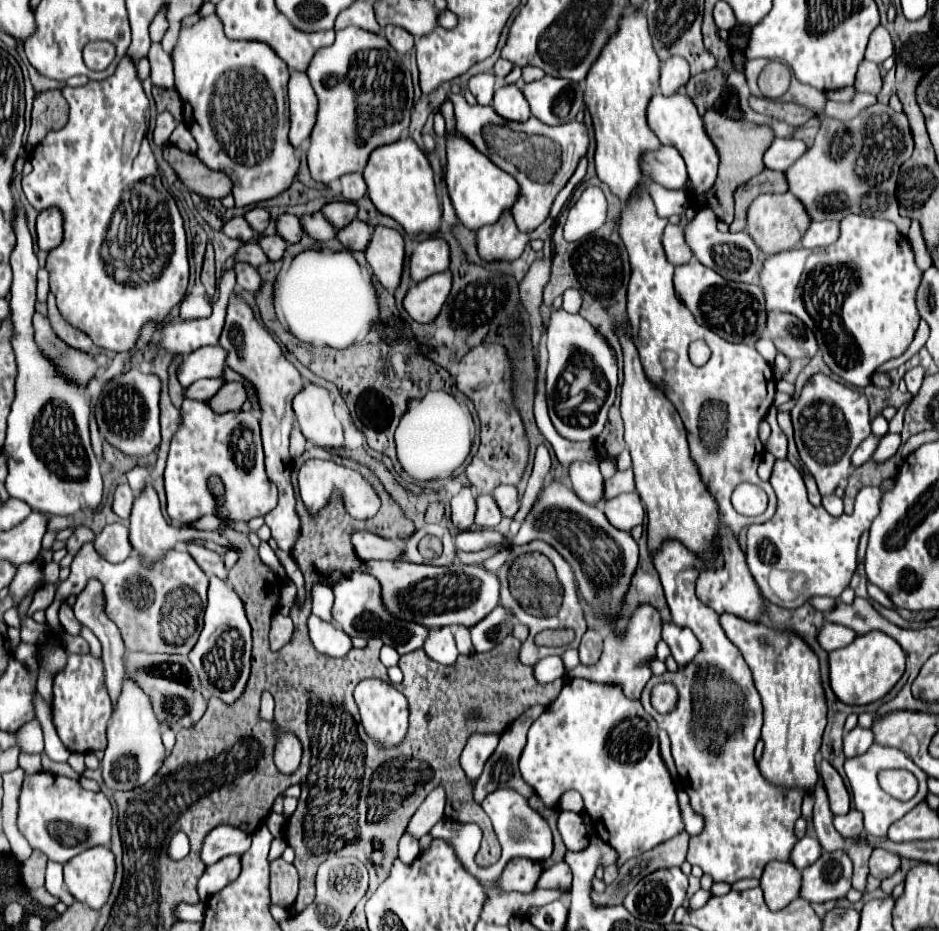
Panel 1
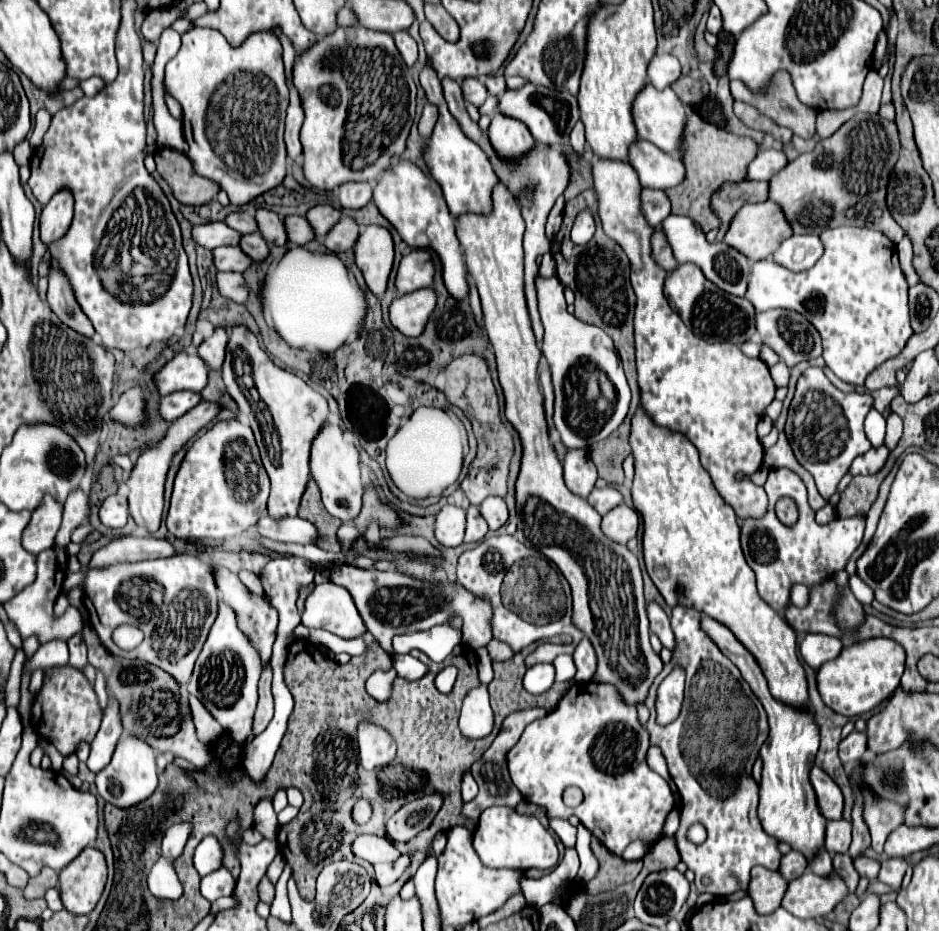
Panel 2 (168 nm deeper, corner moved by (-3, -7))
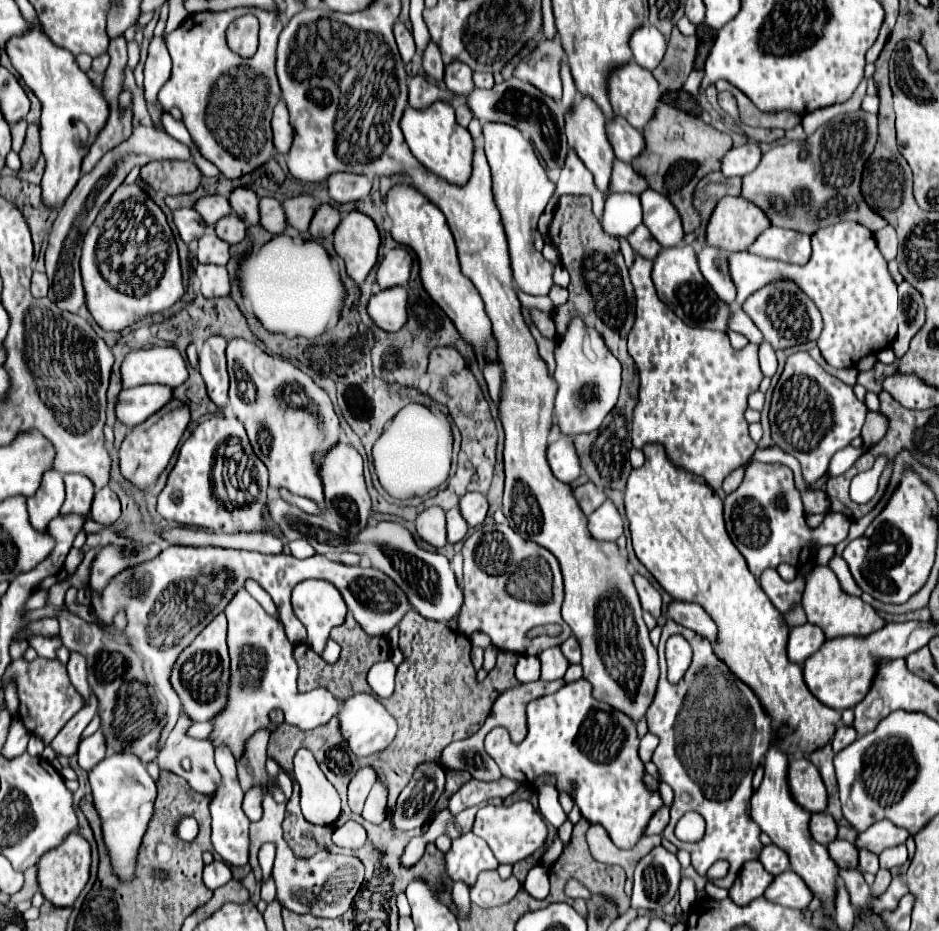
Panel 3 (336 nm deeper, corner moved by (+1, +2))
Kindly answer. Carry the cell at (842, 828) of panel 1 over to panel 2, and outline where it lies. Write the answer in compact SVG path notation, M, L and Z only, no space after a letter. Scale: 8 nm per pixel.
M828 821L826 823L826 851L830 855L836 853L848 853L850 847L850 823L840 821Z

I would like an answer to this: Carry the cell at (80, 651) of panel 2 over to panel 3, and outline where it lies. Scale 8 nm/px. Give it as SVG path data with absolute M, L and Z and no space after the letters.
M70 652L70 660L68 660L68 676L70 676L70 682L74 684L74 688L86 698L86 704L88 704L88 694L90 694L90 686L88 686L88 680L86 680L86 660L82 658L82 654L76 654L76 652Z

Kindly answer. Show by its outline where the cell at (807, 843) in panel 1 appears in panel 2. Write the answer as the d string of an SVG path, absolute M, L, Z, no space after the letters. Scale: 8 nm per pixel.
M790 851L790 853L786 853L786 855L780 859L778 873L780 873L786 881L792 881L792 879L800 877L806 869L808 869L808 867L806 867L806 859L802 859L802 855L798 855L796 851Z

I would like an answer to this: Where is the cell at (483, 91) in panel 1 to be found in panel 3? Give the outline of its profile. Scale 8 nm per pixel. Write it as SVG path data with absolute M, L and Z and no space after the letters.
M452 62L446 66L444 84L448 90L456 92L458 96L466 96L466 94L470 94L470 90L474 90L472 70L462 62Z

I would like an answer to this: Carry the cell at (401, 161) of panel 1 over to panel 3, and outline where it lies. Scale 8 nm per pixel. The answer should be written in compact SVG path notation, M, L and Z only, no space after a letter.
M394 184L386 194L386 212L392 220L392 238L400 244L410 246L418 254L420 278L426 292L452 318L462 338L470 342L478 354L496 360L496 344L492 340L490 320L484 312L484 302L474 284L462 274L458 266L456 244L442 210L428 202L428 198L420 194L414 186Z

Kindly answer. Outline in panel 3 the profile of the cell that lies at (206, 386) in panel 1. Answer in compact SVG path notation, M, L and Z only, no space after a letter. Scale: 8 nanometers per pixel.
M146 384L122 390L116 404L116 416L122 424L138 426L150 418L150 414L156 414L166 402L174 400L174 390L170 386L158 386L158 384Z

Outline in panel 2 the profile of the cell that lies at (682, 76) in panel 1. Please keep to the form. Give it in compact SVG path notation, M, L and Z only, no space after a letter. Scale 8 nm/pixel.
M656 53L648 63L648 81L658 89L664 89L670 83L674 83L678 75L682 75L682 69L680 69L678 59L674 59L674 55Z

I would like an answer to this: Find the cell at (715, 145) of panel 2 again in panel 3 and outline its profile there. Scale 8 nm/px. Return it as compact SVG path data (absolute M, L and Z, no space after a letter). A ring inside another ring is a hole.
M660 104L656 108L650 126L644 128L646 150L632 162L634 170L644 176L652 190L668 196L672 204L678 208L684 224L684 232L696 232L700 228L700 214L694 210L692 196L694 188L710 172L722 168L722 158L732 148L732 138L726 132L716 130L714 126L706 124L702 118L690 116L670 104ZM696 162L696 170L694 170Z

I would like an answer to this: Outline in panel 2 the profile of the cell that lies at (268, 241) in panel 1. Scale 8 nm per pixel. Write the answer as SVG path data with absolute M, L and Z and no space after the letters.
M258 231L250 233L250 235L242 235L240 249L254 261L264 261L270 251L270 247L264 243L264 239L262 239L262 235L258 235Z

